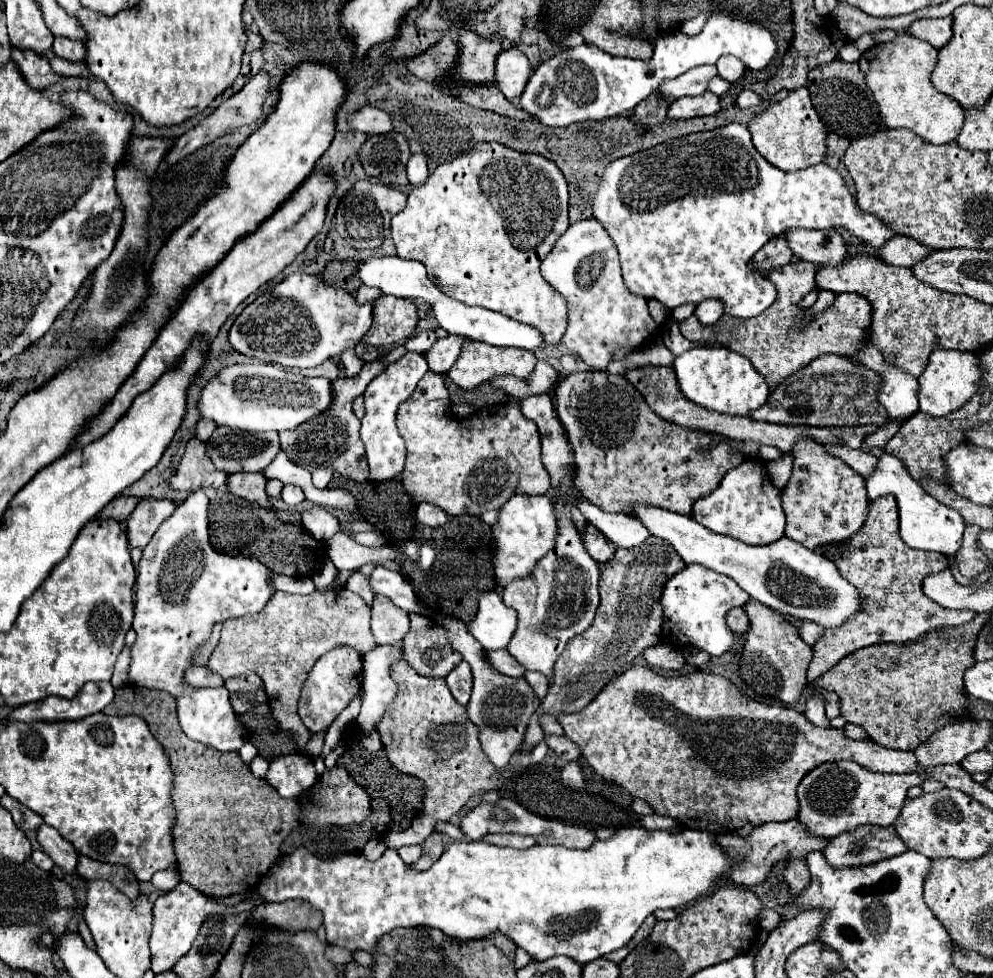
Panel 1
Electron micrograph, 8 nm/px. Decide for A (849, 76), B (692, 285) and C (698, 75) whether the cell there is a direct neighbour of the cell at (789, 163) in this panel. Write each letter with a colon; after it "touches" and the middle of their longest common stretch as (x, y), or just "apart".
A: touches (815, 109)
B: touches (772, 163)
C: apart

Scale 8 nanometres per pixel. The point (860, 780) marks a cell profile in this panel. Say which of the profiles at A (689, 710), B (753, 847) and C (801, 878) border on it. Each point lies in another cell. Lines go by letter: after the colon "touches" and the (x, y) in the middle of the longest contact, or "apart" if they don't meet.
A: touches (852, 761)
B: touches (811, 831)
C: apart

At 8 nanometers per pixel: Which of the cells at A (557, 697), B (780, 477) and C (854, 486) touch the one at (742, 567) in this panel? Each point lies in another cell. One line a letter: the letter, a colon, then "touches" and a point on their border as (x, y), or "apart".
A: touches (672, 547)
B: apart
C: touches (799, 542)

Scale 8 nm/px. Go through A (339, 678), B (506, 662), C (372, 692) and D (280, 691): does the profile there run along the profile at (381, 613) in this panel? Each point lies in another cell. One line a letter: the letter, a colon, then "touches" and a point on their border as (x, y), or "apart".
A: apart
B: apart
C: touches (388, 644)
D: touches (369, 626)

